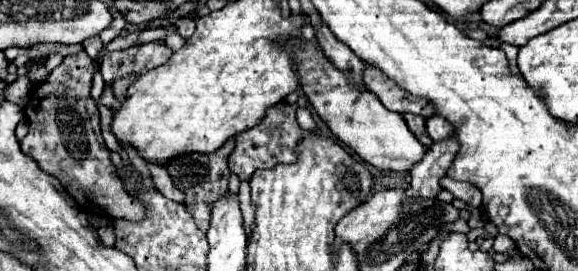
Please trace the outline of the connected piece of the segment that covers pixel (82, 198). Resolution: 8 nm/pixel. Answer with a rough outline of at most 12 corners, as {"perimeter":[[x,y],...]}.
{"perimeter":[[66,56],[24,108],[20,148],[82,210],[142,220],[90,96]]}

